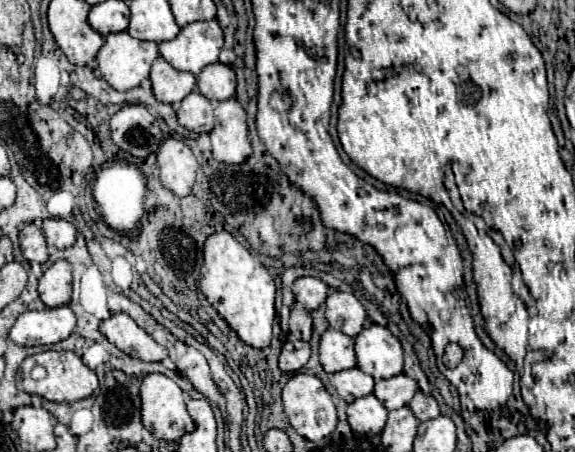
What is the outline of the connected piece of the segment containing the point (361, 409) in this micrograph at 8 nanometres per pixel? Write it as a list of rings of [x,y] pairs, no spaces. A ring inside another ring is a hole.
[[[368,394],[364,398],[354,400],[348,406],[346,414],[348,414],[350,426],[356,432],[366,434],[366,436],[382,434],[382,428],[386,426],[386,420],[388,420],[388,410],[374,394]]]

